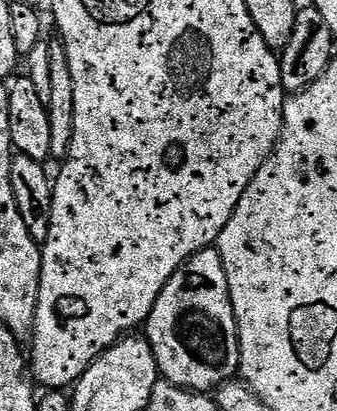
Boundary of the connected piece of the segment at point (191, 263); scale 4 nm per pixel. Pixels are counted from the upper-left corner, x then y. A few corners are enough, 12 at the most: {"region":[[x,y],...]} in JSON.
{"region":[[217,248],[168,279],[144,326],[163,381],[209,394],[240,373]]}

